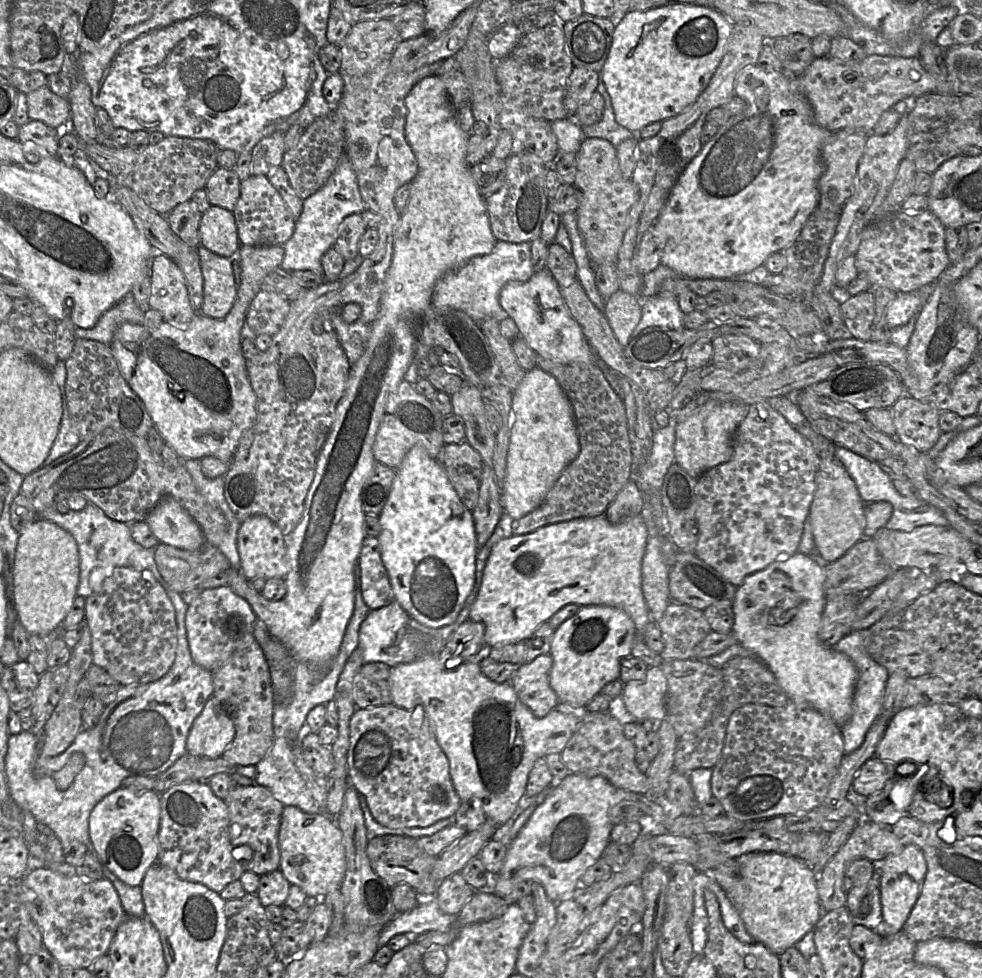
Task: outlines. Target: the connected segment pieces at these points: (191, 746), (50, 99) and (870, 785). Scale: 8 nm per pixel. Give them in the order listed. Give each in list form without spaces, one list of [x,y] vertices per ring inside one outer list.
[[[211,696],[189,730],[186,750],[195,756],[219,758],[234,736],[232,720],[221,703]]]
[[[48,85],[28,93],[26,97],[30,120],[41,121],[59,131],[70,126],[69,100],[53,93]]]
[[[877,758],[868,759],[853,779],[851,795],[858,804],[866,797],[883,791],[887,782],[897,777],[910,777],[915,771],[916,765],[911,762],[895,765]]]

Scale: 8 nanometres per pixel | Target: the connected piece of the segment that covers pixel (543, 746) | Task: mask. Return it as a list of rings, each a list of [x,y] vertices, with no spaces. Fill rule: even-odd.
[[[424,654],[421,658],[390,668],[392,704],[405,710],[421,706],[436,741],[445,753],[450,777],[461,801],[478,798],[486,818],[503,826],[522,807],[528,775],[536,760],[548,754],[560,754],[568,740],[584,723],[585,709],[564,714],[556,709],[537,718],[518,698],[510,683],[496,683],[481,671],[479,662],[465,662],[455,669],[446,669],[439,654]]]

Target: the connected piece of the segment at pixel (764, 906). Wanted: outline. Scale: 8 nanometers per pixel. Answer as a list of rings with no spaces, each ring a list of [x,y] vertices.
[[[777,852],[742,855],[737,863],[723,863],[709,876],[725,891],[748,933],[756,942],[780,955],[812,931],[822,916],[817,877],[812,867],[795,857]]]

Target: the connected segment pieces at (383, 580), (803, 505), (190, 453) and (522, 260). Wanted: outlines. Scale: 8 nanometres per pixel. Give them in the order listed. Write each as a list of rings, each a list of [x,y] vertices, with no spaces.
[[[364,538],[358,559],[358,569],[363,601],[369,610],[377,610],[395,600],[381,559],[378,538]]]
[[[767,401],[748,406],[746,416],[735,431],[732,447],[729,461],[708,470],[698,479],[698,541],[694,555],[738,587],[747,576],[798,551],[816,489],[820,457],[811,443]]]
[[[281,245],[240,246],[240,285],[234,305],[224,319],[218,320],[197,313],[187,325],[163,322],[157,328],[126,322],[121,324],[114,334],[110,347],[122,376],[143,401],[165,443],[169,444],[182,460],[214,456],[224,462],[231,462],[242,435],[255,423],[257,398],[249,379],[241,340],[245,336],[248,307],[263,288],[266,276],[281,267],[284,253],[284,247]]]
[[[497,241],[491,253],[474,257],[446,273],[434,287],[431,305],[464,311],[476,323],[486,317],[501,321],[508,317],[499,302],[501,289],[509,281],[528,281],[534,272],[529,242]]]

